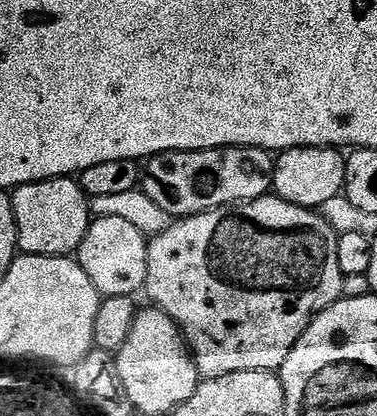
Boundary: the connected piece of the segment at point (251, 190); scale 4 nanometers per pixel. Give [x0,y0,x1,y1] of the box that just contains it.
[140,147,275,219]

